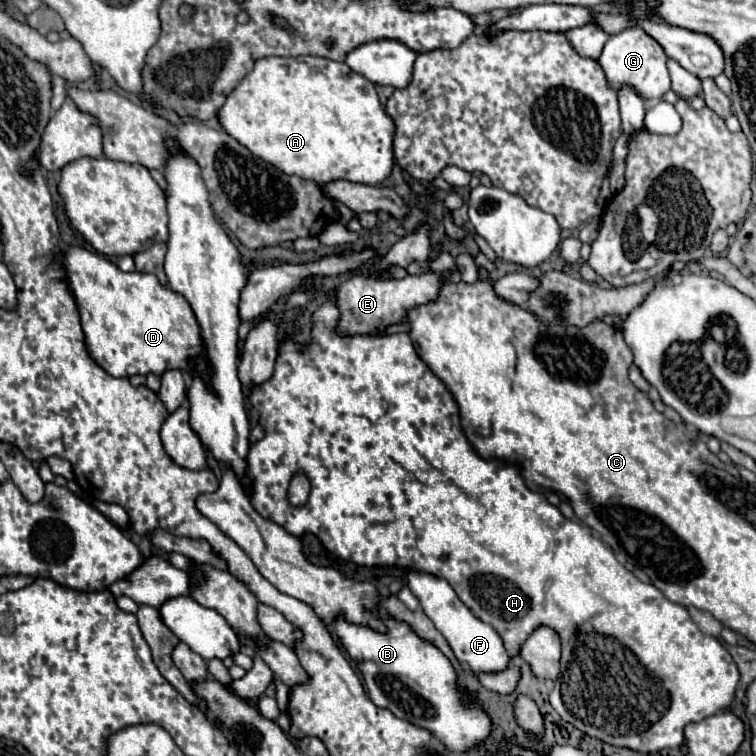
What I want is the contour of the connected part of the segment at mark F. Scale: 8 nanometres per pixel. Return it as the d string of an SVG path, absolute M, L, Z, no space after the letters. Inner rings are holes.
M410 572L408 586L410 586L412 594L416 594L416 598L420 600L424 614L434 622L434 626L448 640L456 658L460 662L466 662L472 672L494 674L494 672L502 672L508 668L510 656L504 648L500 634L490 624L484 624L478 616L474 616L470 612L470 608L462 604L462 600L456 596L452 586L444 578L438 578L438 576L426 574L426 572Z

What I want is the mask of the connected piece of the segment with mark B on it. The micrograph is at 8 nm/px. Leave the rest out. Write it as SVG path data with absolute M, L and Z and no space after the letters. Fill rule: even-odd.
M380 610L380 614L386 618L386 624L390 628L388 634L378 634L366 626L350 624L344 618L338 618L334 624L340 642L344 644L346 652L358 664L358 670L364 676L370 700L380 708L388 708L394 716L404 718L418 728L426 728L448 750L462 752L462 750L474 748L478 742L486 740L486 736L490 734L490 718L476 704L468 704L466 700L462 700L462 694L456 690L456 672L454 672L450 660L438 648L434 648L430 642L418 638L410 630L408 624L390 618L384 610Z

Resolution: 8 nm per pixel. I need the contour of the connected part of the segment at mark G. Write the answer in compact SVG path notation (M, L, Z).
M626 28L624 32L612 34L610 40L606 42L598 62L604 68L610 86L616 90L622 84L630 84L646 100L660 98L664 92L670 90L670 76L668 76L668 68L666 68L668 56L666 56L664 48L660 48L660 44L656 44L656 40L652 40L652 36L648 36L646 32L640 32L640 28Z

